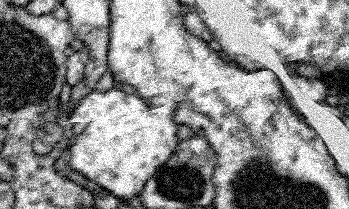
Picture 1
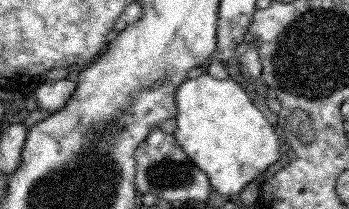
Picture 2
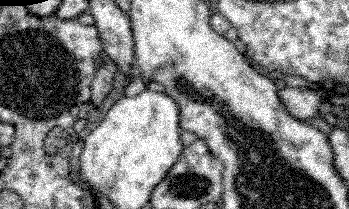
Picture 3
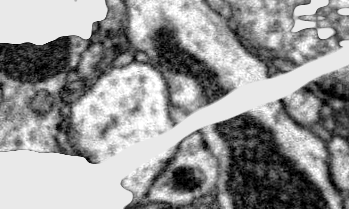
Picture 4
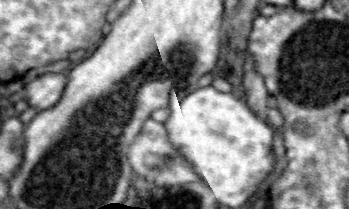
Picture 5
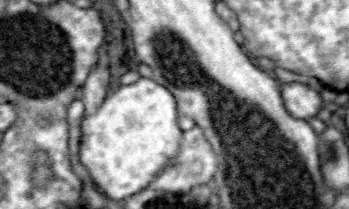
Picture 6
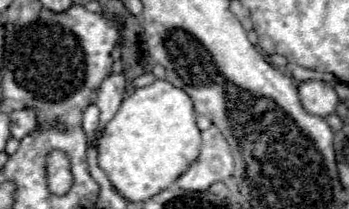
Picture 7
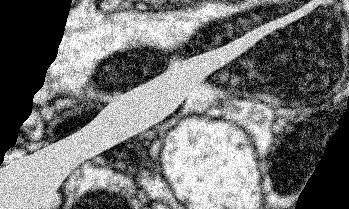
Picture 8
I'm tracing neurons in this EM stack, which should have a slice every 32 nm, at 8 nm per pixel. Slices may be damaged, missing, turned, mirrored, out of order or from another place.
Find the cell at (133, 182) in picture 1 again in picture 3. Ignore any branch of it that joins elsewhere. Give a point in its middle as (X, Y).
(128, 155)

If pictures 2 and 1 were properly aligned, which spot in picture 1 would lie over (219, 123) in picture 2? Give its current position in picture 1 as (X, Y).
(133, 131)

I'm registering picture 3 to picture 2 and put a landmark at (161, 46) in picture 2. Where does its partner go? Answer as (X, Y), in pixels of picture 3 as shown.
(189, 58)

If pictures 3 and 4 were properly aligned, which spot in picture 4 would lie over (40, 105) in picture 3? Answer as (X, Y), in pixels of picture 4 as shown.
(27, 69)

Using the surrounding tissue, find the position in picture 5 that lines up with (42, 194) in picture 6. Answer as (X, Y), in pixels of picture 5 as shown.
(310, 203)

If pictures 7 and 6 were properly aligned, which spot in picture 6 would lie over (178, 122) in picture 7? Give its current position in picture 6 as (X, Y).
(161, 121)

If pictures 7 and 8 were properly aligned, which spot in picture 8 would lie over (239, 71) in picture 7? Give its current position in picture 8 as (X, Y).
(168, 35)

